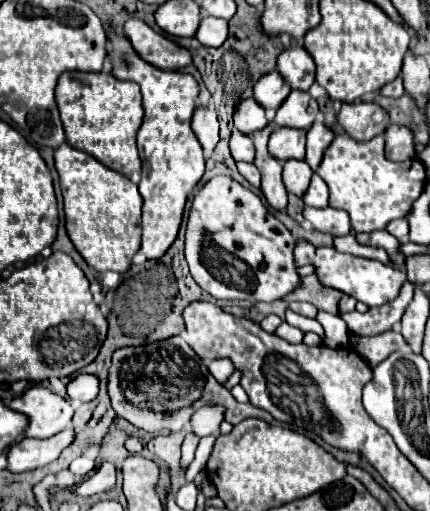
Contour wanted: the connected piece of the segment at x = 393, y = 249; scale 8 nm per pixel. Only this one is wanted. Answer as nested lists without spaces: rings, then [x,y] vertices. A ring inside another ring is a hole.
[[[376,230],[376,232],[370,232],[370,234],[356,234],[356,240],[358,244],[366,244],[366,246],[382,246],[384,250],[390,252],[392,258],[396,258],[394,262],[400,262],[400,254],[398,254],[398,240],[386,232],[386,230]]]

